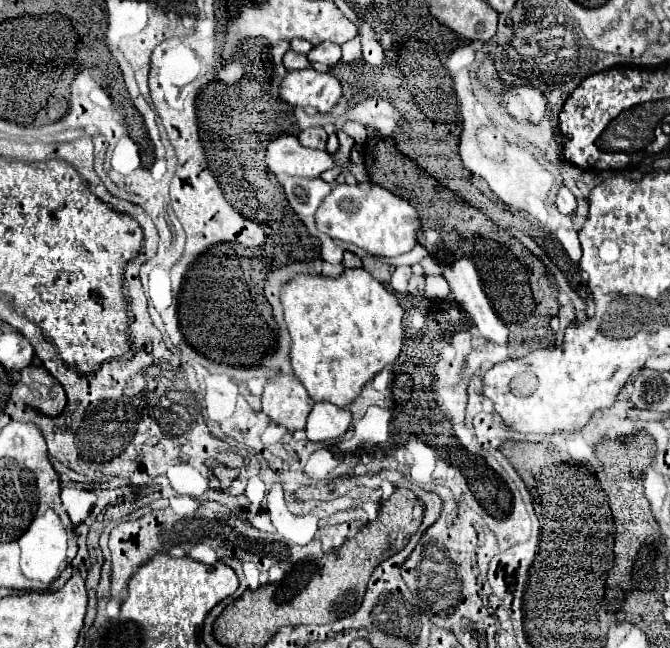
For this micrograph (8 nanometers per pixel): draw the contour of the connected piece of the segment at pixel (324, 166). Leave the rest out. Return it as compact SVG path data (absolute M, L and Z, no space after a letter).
M280 136L266 148L266 166L276 176L320 176L334 166L334 158L322 150L300 146L296 136Z

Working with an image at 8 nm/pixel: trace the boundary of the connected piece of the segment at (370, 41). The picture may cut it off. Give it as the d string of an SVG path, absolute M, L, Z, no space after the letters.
M362 20L360 27L362 55L366 63L379 67L384 62L384 50L376 40L375 32Z

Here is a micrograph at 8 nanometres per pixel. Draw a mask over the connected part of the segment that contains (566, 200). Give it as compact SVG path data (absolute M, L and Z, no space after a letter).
M560 188L558 198L556 198L556 206L558 206L558 210L562 214L572 216L576 212L576 198L574 198L574 194L568 188Z

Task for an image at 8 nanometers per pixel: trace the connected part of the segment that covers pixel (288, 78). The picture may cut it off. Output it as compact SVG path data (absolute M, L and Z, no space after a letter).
M314 68L290 70L282 78L278 94L290 106L330 112L342 96L342 84L330 72L318 72Z

